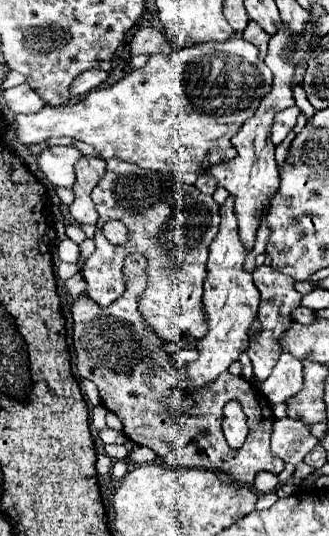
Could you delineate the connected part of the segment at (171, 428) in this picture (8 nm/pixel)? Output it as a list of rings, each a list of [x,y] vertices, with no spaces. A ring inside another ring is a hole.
[[[132,253],[124,259],[124,275],[126,275],[126,293],[114,301],[110,307],[98,307],[90,297],[80,295],[72,303],[74,315],[74,351],[76,351],[76,367],[84,379],[96,383],[100,391],[102,405],[116,413],[124,425],[124,433],[136,445],[150,447],[160,459],[166,459],[172,453],[172,467],[210,467],[228,473],[230,481],[252,485],[254,475],[258,471],[280,473],[284,469],[284,461],[270,453],[270,437],[274,415],[266,399],[262,399],[260,391],[242,375],[232,375],[224,371],[214,383],[206,387],[198,387],[198,391],[190,391],[194,399],[194,407],[190,407],[190,415],[180,415],[174,419],[166,407],[162,407],[162,399],[174,391],[180,383],[186,383],[186,365],[178,365],[172,359],[172,353],[164,349],[162,339],[146,327],[142,321],[142,313],[138,311],[138,299],[142,291],[148,287],[146,275],[146,257],[140,253]],[[238,399],[248,417],[248,439],[242,449],[234,451],[228,447],[220,421],[222,407]]]

